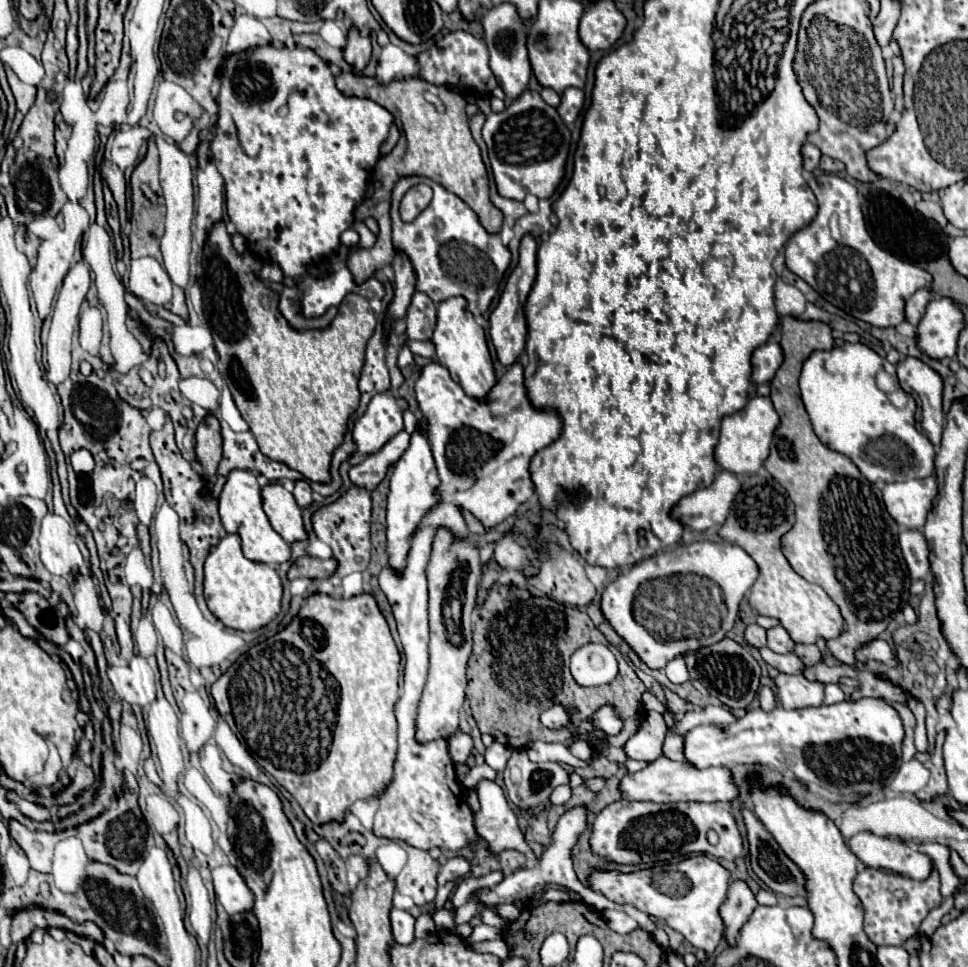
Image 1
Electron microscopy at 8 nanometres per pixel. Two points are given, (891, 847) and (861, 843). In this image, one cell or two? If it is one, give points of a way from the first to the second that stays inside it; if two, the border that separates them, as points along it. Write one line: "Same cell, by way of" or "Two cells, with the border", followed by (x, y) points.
Same cell, by way of (876, 843)

